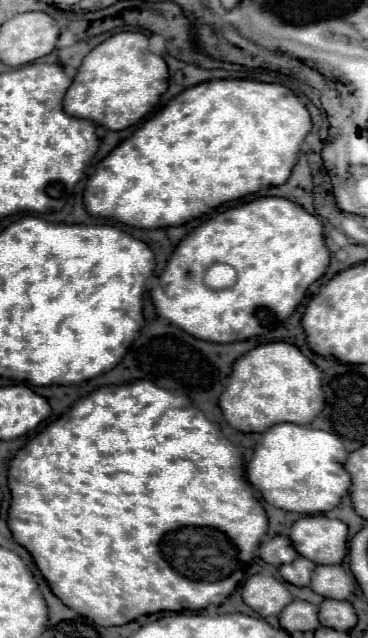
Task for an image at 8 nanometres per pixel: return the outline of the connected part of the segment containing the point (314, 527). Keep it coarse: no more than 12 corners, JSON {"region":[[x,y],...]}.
{"region":[[326,515],[300,517],[294,549],[318,565],[346,555],[348,527]]}

